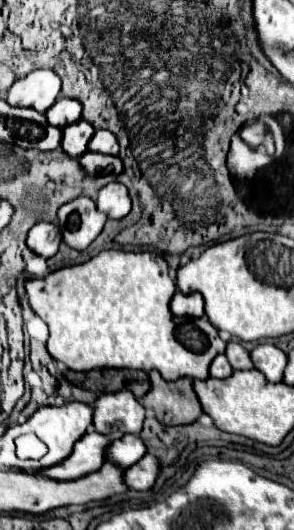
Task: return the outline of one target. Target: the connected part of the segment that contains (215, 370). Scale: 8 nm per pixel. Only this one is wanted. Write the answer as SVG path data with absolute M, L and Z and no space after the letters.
M217 355L215 359L213 359L213 363L211 363L211 367L209 367L209 375L211 377L219 377L219 379L225 379L225 377L229 377L231 373L233 373L233 369L231 369L231 365L227 363L227 359L225 359L225 355Z

